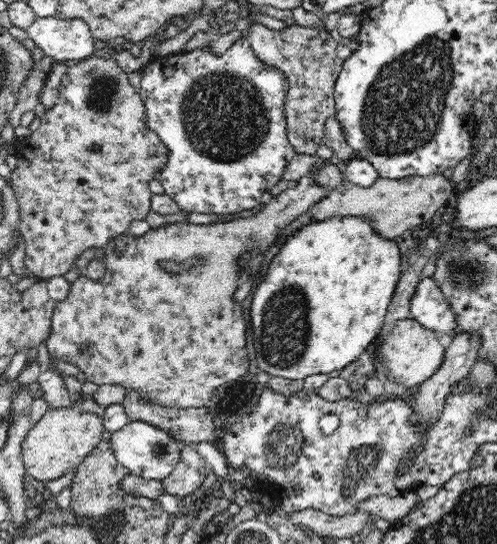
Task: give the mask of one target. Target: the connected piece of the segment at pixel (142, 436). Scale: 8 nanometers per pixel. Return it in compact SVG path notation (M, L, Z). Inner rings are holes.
M129 421L121 430L115 431L109 439L114 457L134 475L146 479L167 478L180 462L181 445L169 433L155 428L147 422Z

